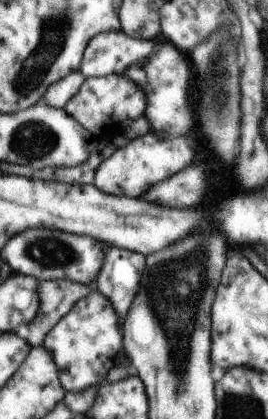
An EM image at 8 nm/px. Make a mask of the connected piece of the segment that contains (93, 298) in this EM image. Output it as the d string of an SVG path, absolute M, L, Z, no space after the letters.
M92 288L92 291L85 295L82 299L79 299L76 302L76 305L72 307L72 309L64 316L60 321L46 334L45 340L43 341L43 346L47 352L52 354L54 358L55 364L60 368L58 370L59 380L61 381L62 387L65 391L72 391L74 393L80 393L80 391L84 391L85 389L90 389L90 387L96 387L102 385L106 379L106 375L108 375L108 371L112 369L116 365L117 361L117 353L122 350L124 345L124 335L122 331L122 321L120 319L120 315L116 309L114 309L114 303L110 301L105 295L102 295L98 290Z

